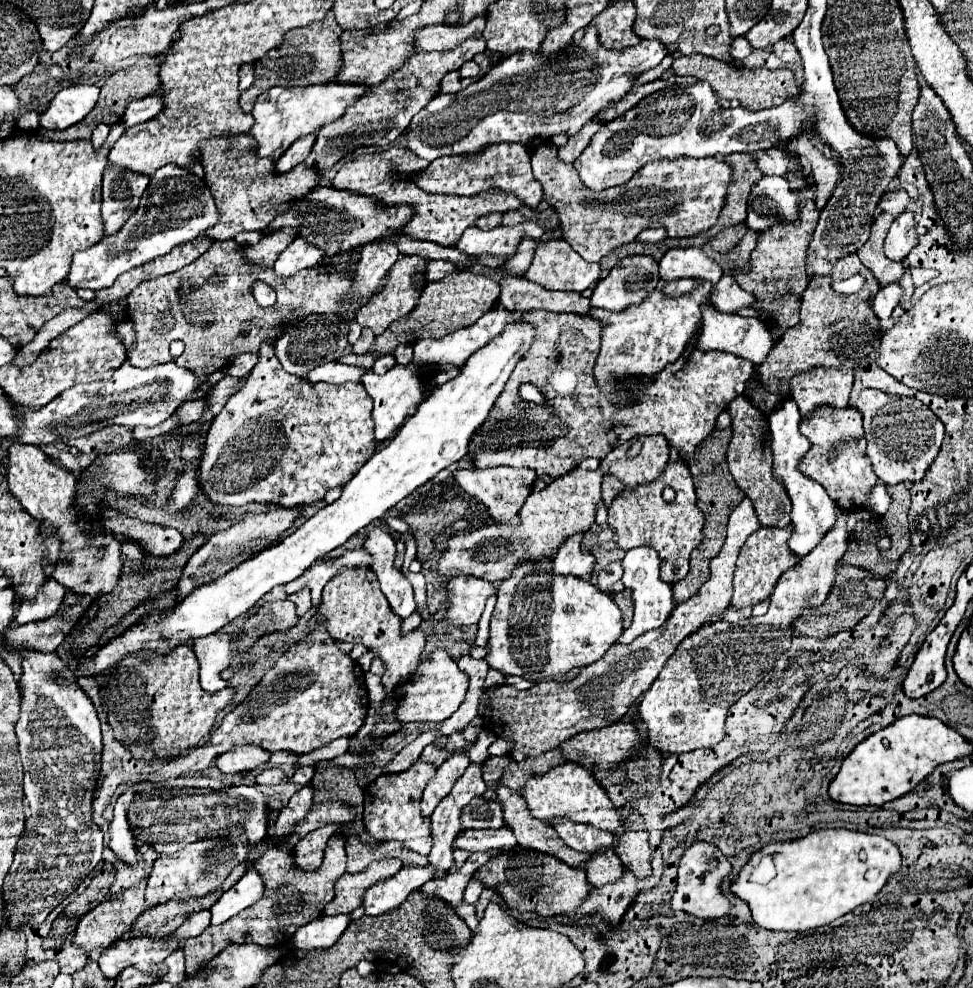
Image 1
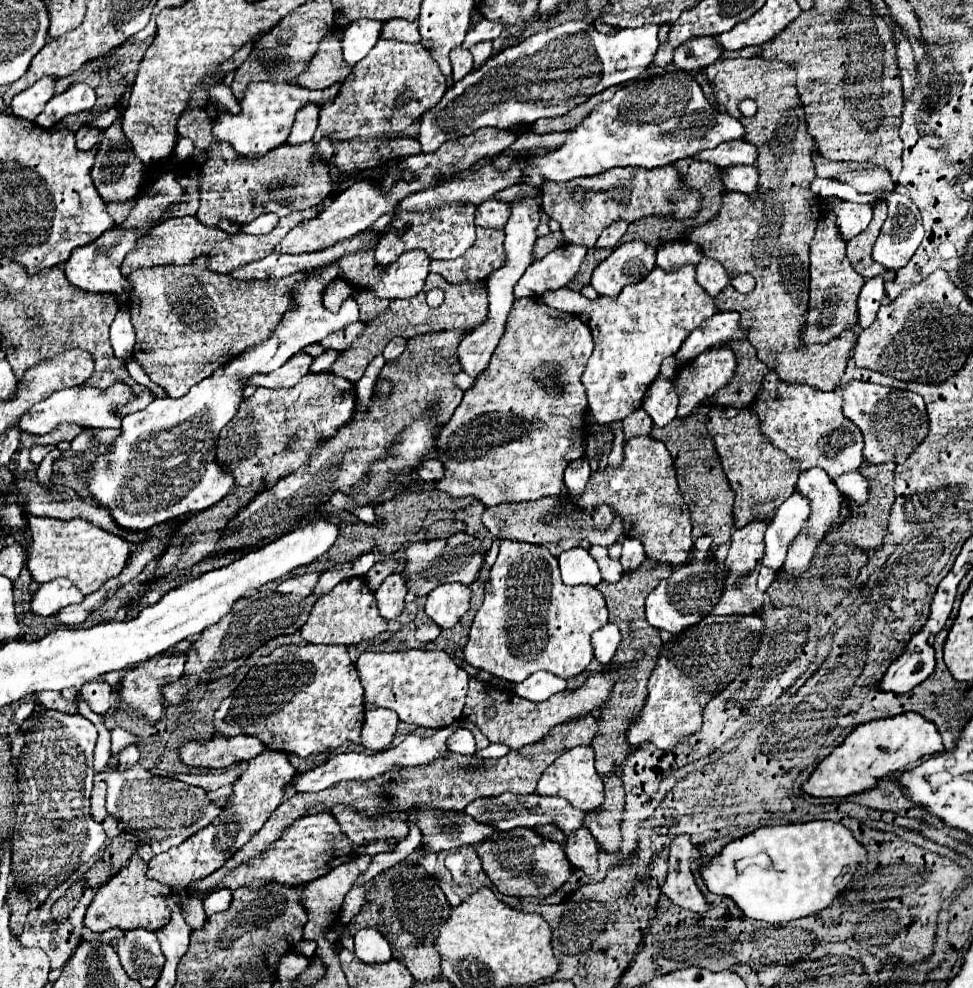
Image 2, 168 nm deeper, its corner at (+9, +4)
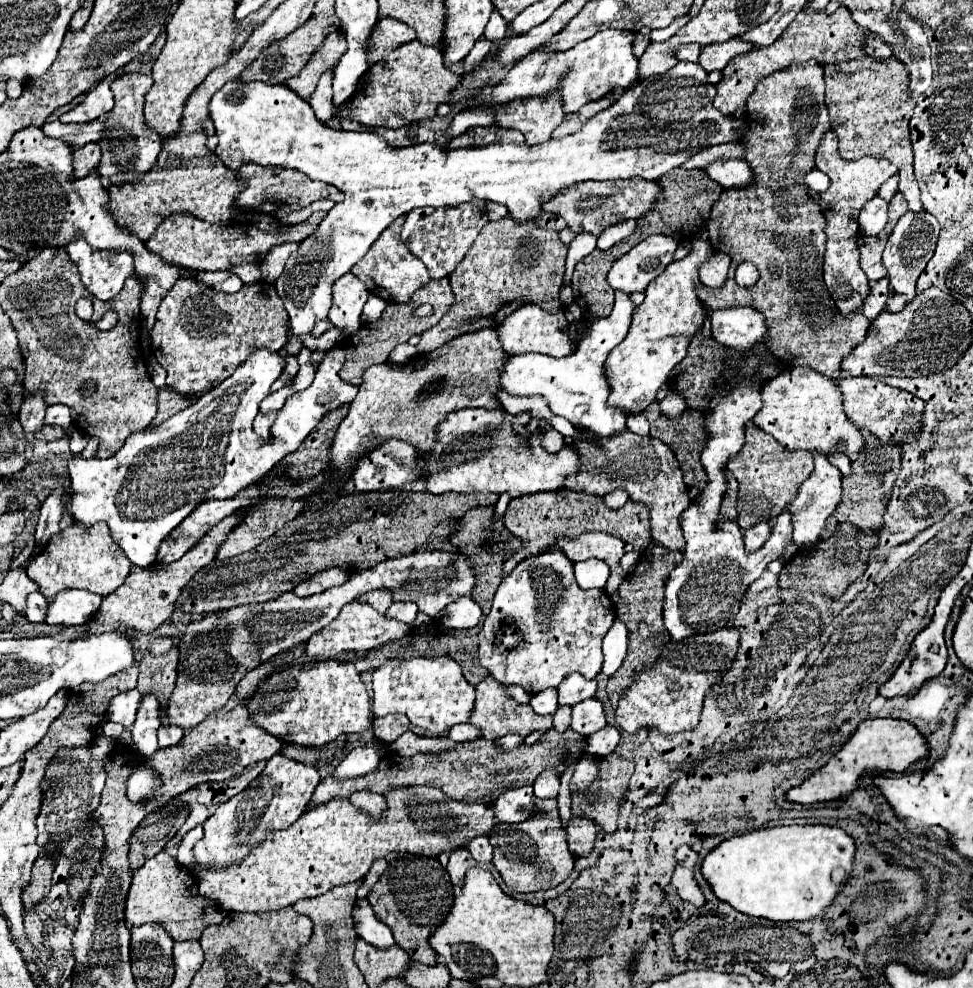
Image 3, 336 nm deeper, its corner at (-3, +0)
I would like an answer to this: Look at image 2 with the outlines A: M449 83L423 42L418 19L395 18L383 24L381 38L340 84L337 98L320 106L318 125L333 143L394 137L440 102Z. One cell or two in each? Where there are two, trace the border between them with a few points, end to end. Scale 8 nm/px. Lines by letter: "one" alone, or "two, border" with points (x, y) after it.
A: two, border (381, 38), (402, 41), (423, 44)

